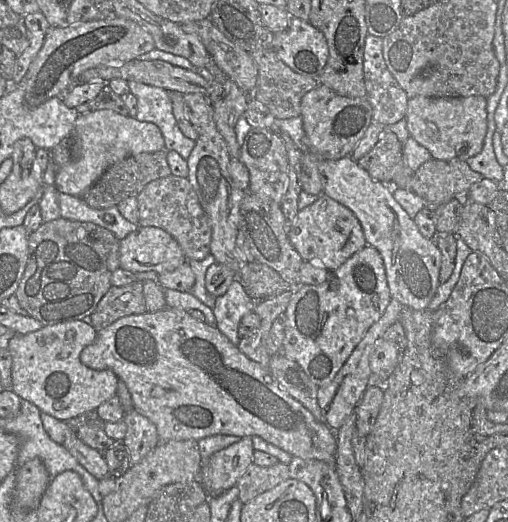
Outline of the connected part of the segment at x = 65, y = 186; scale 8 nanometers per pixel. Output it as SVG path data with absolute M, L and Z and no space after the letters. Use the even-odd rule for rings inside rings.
M107 109L80 114L74 124L72 137L73 158L58 170L55 186L61 193L80 198L113 164L130 155L157 152L165 148L163 135L156 124Z

